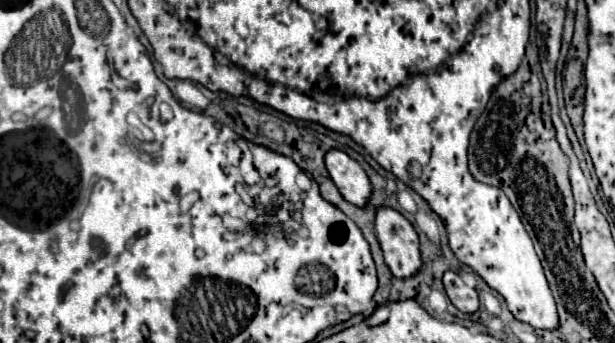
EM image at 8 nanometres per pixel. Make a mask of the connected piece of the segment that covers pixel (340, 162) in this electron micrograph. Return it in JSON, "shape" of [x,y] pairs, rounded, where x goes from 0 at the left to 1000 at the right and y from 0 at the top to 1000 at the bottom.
{"shape":[[[540,434],[530,452],[530,493],[563,586],[579,603],[595,603],[605,569],[605,534],[576,464],[569,464],[559,440]]]}

